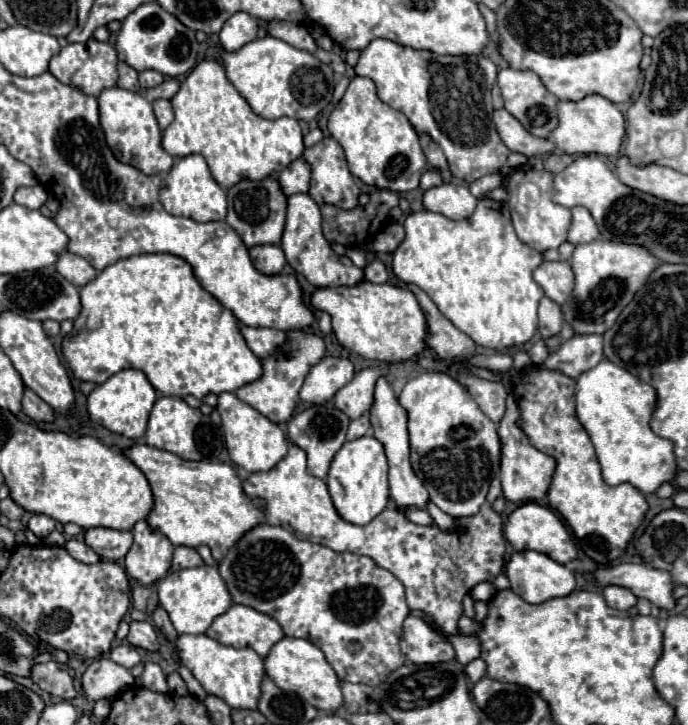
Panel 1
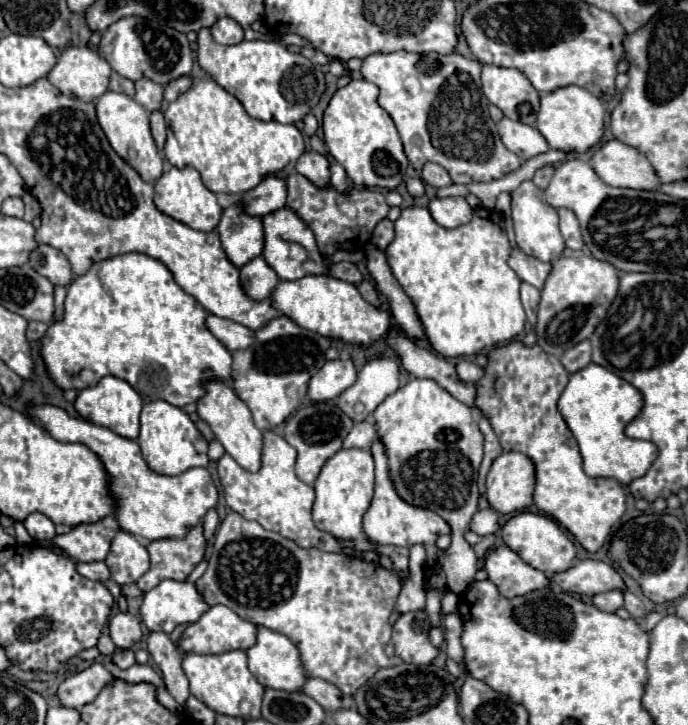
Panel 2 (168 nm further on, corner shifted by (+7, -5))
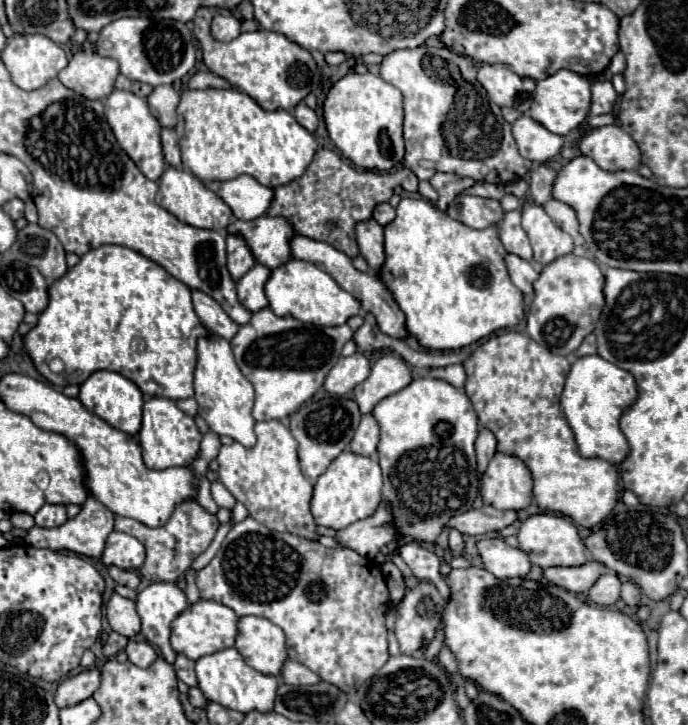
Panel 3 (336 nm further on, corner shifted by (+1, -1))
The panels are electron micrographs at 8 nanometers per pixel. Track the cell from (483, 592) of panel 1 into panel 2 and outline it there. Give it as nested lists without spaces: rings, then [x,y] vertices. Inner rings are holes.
[[[412,378],[390,394],[374,412],[378,436],[388,450],[388,466],[398,494],[414,506],[436,510],[452,528],[452,546],[446,550],[442,570],[454,594],[466,592],[476,580],[478,560],[464,540],[474,512],[478,510],[478,468],[484,452],[484,436],[472,408],[458,402],[434,380]]]

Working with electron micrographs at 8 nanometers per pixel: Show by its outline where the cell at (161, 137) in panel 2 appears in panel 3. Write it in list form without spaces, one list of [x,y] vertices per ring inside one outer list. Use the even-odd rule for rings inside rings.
[[[164,128],[162,130],[162,148],[164,148],[164,160],[168,166],[182,170],[182,160],[180,160],[180,146],[178,146],[178,136],[174,130]]]

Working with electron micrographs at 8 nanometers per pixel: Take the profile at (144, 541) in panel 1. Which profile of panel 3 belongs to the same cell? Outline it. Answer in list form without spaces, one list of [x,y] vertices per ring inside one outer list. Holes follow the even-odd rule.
[[[110,532],[106,548],[102,552],[102,562],[106,566],[118,566],[122,570],[140,570],[146,558],[144,546],[130,534]]]

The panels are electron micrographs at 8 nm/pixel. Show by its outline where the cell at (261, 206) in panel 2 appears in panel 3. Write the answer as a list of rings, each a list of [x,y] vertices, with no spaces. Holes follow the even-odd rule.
[[[240,176],[236,180],[224,182],[206,182],[206,188],[214,190],[232,210],[238,220],[254,220],[266,214],[266,206],[270,206],[270,188],[258,184],[250,176]]]

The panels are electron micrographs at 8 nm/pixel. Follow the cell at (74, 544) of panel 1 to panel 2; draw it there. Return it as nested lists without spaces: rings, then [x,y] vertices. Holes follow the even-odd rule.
[[[78,562],[76,564],[76,570],[84,576],[84,578],[90,578],[90,580],[100,580],[100,582],[106,582],[108,576],[110,576],[110,570],[104,562]]]

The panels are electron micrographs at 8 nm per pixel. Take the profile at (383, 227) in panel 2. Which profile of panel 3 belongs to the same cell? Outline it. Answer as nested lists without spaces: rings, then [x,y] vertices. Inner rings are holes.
[[[382,202],[382,204],[378,204],[376,208],[374,208],[374,218],[382,224],[382,226],[386,226],[386,224],[390,224],[392,220],[394,220],[394,214],[396,214],[396,210],[388,204],[388,202]]]

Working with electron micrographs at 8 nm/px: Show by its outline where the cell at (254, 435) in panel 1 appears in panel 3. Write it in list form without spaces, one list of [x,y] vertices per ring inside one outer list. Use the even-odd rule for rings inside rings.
[[[206,330],[206,336],[198,338],[196,344],[196,370],[194,370],[194,398],[198,402],[198,414],[206,420],[212,432],[218,436],[230,436],[232,440],[240,442],[242,446],[250,448],[256,442],[254,434],[254,418],[252,418],[252,404],[254,404],[254,388],[246,380],[246,376],[238,370],[234,362],[234,354],[230,344],[216,336],[214,332]]]

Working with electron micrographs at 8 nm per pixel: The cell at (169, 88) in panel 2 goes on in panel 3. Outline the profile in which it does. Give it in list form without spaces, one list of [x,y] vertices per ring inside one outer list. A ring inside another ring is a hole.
[[[196,72],[190,82],[188,82],[190,88],[232,88],[228,80],[212,74],[212,72]]]

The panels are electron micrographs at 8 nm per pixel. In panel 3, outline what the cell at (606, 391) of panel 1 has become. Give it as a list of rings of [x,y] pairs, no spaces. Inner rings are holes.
[[[598,354],[576,358],[566,376],[566,386],[560,398],[560,406],[574,432],[578,452],[586,458],[604,458],[612,464],[620,464],[630,452],[628,442],[618,426],[618,418],[634,404],[638,390],[630,372],[614,366]]]

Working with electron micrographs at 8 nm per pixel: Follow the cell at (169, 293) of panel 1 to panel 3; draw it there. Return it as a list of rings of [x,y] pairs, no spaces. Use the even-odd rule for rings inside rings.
[[[100,246],[96,250],[90,250],[86,252],[84,256],[80,256],[80,262],[72,268],[68,268],[68,272],[58,278],[56,282],[52,282],[48,286],[48,306],[40,312],[38,316],[38,324],[24,336],[24,352],[32,358],[34,362],[34,368],[48,380],[52,382],[54,386],[64,386],[68,384],[66,382],[66,376],[76,372],[76,378],[70,380],[70,384],[82,384],[92,372],[96,370],[112,370],[112,372],[118,372],[122,374],[124,378],[132,380],[140,390],[142,394],[148,394],[148,396],[162,396],[162,398],[170,398],[170,400],[180,400],[180,398],[190,398],[194,394],[194,386],[192,386],[192,378],[194,378],[194,366],[196,366],[196,340],[200,336],[206,334],[206,328],[202,326],[202,322],[198,320],[196,312],[194,312],[194,306],[192,306],[192,298],[190,298],[190,288],[186,284],[182,284],[180,280],[176,280],[174,276],[170,276],[162,266],[154,264],[152,260],[148,260],[146,256],[126,248],[126,246]],[[54,358],[60,358],[64,362],[64,374],[52,374],[50,368],[48,368],[48,362],[54,360]]]

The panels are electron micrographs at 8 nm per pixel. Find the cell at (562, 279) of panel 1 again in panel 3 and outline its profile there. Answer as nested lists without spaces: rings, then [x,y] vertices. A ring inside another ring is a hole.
[[[512,210],[512,212],[506,212],[502,222],[498,224],[498,236],[500,236],[500,242],[504,244],[506,252],[512,252],[520,258],[526,258],[526,260],[532,260],[532,248],[530,248],[530,240],[524,232],[524,228],[520,226],[520,210]]]

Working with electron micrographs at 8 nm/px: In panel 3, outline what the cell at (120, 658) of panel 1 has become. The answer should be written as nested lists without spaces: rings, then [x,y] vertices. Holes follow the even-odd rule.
[[[130,640],[128,646],[126,646],[126,654],[128,654],[128,660],[140,668],[148,668],[156,658],[158,658],[158,652],[152,644],[148,642],[136,642],[136,640]]]

